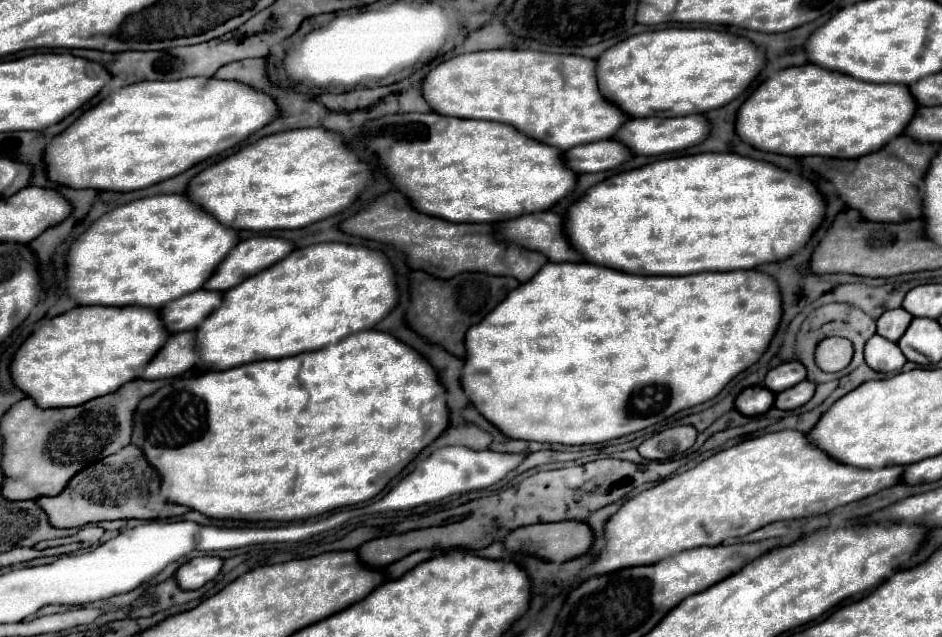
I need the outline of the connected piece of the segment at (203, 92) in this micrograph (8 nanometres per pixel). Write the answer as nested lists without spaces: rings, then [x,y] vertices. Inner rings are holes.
[[[191,77],[179,81],[131,83],[113,91],[99,105],[87,109],[63,133],[55,135],[49,141],[43,157],[47,177],[55,185],[65,185],[71,189],[95,189],[115,193],[145,189],[187,171],[189,167],[211,155],[219,155],[239,145],[251,133],[273,121],[277,115],[277,105],[269,95],[259,93],[249,85],[237,81]]]

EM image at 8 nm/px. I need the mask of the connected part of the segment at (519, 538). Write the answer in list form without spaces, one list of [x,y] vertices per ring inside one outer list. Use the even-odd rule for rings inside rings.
[[[561,521],[561,523],[539,523],[539,525],[527,525],[519,527],[513,533],[505,537],[505,547],[509,551],[527,551],[531,555],[543,557],[547,561],[563,563],[569,559],[575,559],[579,555],[585,555],[593,543],[593,531],[585,521]]]

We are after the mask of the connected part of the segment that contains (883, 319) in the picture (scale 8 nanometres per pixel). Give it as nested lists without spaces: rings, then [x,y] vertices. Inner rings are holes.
[[[891,309],[885,311],[879,319],[877,319],[877,335],[889,339],[889,341],[899,341],[901,335],[907,331],[909,323],[911,323],[911,313],[903,311],[903,309]]]

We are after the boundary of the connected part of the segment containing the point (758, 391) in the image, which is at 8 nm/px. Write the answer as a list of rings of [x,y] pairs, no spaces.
[[[755,385],[755,387],[747,387],[743,389],[737,397],[735,397],[735,407],[741,415],[747,417],[757,417],[767,413],[773,407],[773,393],[767,391],[767,387]]]

